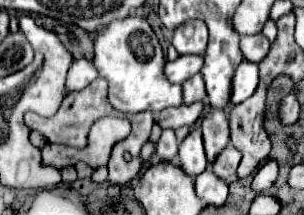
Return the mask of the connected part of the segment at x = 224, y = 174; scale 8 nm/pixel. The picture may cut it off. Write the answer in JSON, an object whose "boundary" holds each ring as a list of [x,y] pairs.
{"boundary":[[[226,146],[214,164],[214,174],[222,180],[230,180],[236,176],[236,168],[240,164],[240,152],[234,146]]]}

